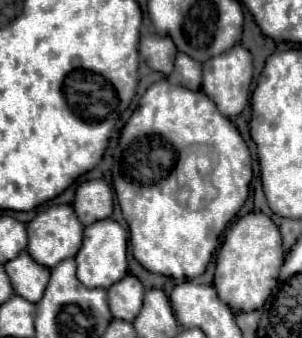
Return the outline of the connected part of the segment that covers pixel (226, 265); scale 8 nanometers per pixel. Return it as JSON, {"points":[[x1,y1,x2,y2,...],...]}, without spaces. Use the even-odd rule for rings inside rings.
{"points":[[261,211,247,213,245,217,237,219,225,233,225,241,217,253,217,269,213,285,217,287,221,299,229,303,231,309,235,311,261,309,271,291,277,287,283,259,285,249,277,225]]}

